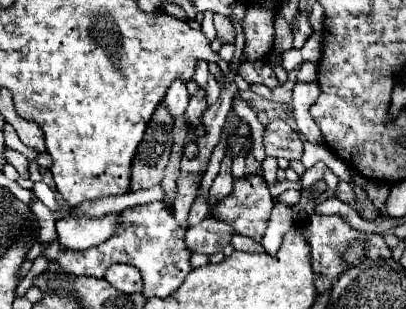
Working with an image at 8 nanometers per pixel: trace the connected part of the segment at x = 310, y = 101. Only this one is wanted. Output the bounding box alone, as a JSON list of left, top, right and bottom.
[292,83,326,145]

